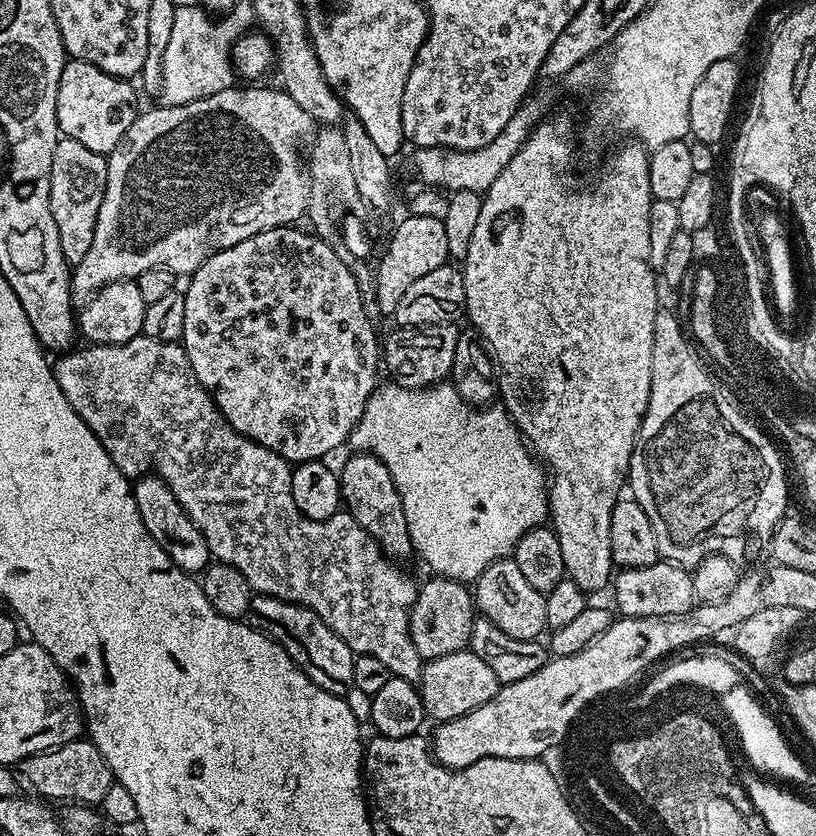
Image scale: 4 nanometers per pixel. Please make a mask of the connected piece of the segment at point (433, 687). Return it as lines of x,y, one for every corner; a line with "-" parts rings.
471,650
446,654
442,658
427,661
418,681
425,713
431,719
433,716
433,721
436,722
470,714
470,710
482,706
482,702
490,702
500,686
494,670
490,670
490,666
486,666
486,662
482,662
482,658
478,658
478,654

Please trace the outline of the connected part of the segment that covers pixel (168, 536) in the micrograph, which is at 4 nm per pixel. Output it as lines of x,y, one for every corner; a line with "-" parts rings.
155,474
141,476
135,481
132,493
134,502
138,502
138,514
142,514
146,530
150,530
150,534
156,539
156,544
162,546
162,550
166,550
170,562
174,562
174,566
178,566
186,573
203,573
212,560
212,552
206,546
202,530
198,530
190,514
182,510
182,502
174,498
168,483

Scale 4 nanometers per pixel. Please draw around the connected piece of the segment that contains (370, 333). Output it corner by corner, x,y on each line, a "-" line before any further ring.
296,226
271,228
214,254
197,272
191,273
189,280
192,281
188,288
183,289
186,318
182,322
182,343
198,382
212,395
212,401
216,403
218,410
238,434
266,446
271,452
277,452
289,462
324,460
343,440
345,443
351,437
356,423
366,410
366,402
378,387
376,371
381,371
382,368
382,344
378,336
376,340
372,320
368,317
369,305
358,288
358,282
326,242
311,231
299,232
298,229

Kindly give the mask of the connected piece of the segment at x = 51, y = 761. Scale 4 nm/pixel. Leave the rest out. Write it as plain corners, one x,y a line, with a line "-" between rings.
87,738
71,740
69,744
63,744
60,748
51,748
48,752
28,756
20,761
18,772
23,783
25,780
37,792
33,792
37,797
48,802
60,800
59,802
98,806
102,798
106,798
106,790
110,790
114,782
106,758
102,758
98,746
94,746

